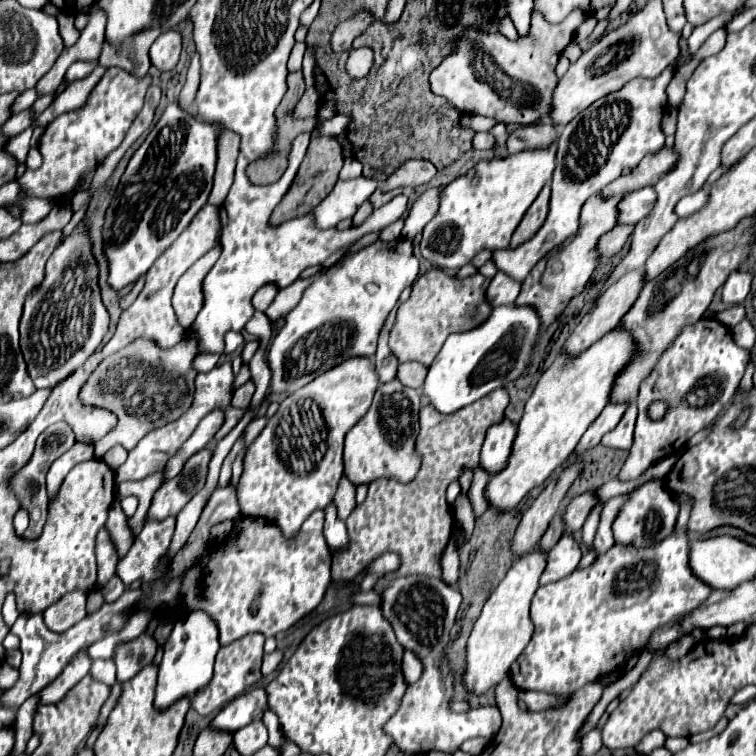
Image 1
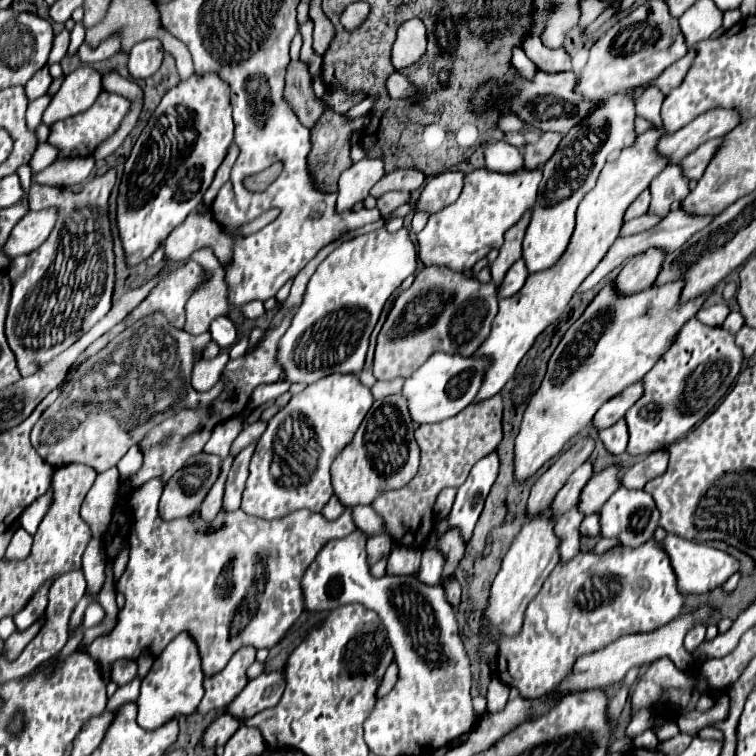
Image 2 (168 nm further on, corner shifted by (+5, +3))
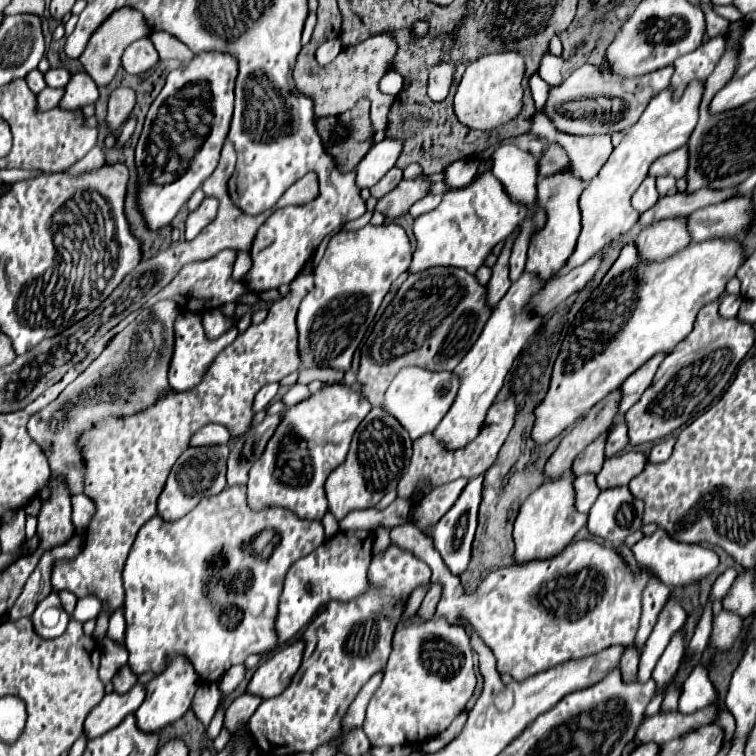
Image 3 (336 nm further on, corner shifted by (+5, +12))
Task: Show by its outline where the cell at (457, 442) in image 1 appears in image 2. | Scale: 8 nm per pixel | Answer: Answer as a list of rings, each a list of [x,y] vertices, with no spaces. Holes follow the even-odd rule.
[[[494,395],[486,401],[470,403],[462,413],[436,425],[418,425],[416,441],[422,451],[416,477],[400,489],[385,491],[372,501],[372,509],[384,519],[386,533],[402,545],[424,547],[436,517],[434,503],[444,487],[460,487],[472,465],[486,453],[494,451],[502,439],[502,397]]]

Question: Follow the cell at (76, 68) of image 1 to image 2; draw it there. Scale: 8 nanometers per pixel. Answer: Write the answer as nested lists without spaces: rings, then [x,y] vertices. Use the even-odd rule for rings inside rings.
[[[76,23],[76,27],[72,29],[72,41],[70,41],[68,55],[76,55],[78,53],[78,45],[82,45],[82,41],[84,41],[84,25]]]

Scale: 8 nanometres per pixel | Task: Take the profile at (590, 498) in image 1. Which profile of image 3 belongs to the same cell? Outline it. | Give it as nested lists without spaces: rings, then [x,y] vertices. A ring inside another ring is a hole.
[[[624,452],[604,462],[604,468],[596,476],[600,490],[614,486],[628,486],[628,482],[646,468],[648,460],[644,452]]]

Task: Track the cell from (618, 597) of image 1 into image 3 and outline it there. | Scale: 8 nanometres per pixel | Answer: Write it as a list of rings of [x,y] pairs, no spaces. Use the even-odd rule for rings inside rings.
[[[414,522],[396,526],[390,538],[432,568],[432,584],[442,586],[442,598],[434,616],[446,618],[454,626],[472,628],[492,650],[496,670],[510,674],[518,682],[546,672],[556,664],[634,642],[642,612],[640,598],[650,574],[640,570],[640,576],[632,576],[618,552],[606,544],[594,540],[570,542],[554,558],[496,568],[480,580],[474,592],[464,592],[460,580],[440,562],[432,540]]]

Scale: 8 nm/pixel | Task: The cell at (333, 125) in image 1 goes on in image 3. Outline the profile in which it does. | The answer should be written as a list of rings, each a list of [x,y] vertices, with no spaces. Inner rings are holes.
[[[394,70],[388,72],[384,76],[384,80],[380,82],[380,90],[386,92],[386,94],[392,94],[392,96],[396,96],[402,90],[402,86],[404,86],[404,78],[398,72],[394,72]]]

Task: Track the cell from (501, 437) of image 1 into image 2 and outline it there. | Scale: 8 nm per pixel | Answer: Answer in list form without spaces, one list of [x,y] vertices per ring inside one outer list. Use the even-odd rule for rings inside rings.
[[[498,451],[488,453],[486,457],[482,457],[482,461],[478,461],[472,467],[466,483],[458,487],[458,495],[450,511],[450,527],[460,527],[462,537],[466,541],[472,535],[472,529],[482,513],[484,501],[498,477],[498,471],[500,471]]]

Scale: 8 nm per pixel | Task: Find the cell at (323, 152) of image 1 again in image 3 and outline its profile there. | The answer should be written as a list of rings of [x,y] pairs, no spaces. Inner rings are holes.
[[[360,100],[352,110],[318,118],[318,134],[322,136],[322,142],[326,150],[336,158],[338,168],[342,172],[354,170],[362,156],[372,148],[372,122],[370,122],[370,102]]]

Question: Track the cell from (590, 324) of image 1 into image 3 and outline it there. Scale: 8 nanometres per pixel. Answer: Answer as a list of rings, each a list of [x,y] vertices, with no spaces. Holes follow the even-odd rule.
[[[676,216],[658,220],[652,226],[644,228],[636,238],[636,246],[642,260],[664,260],[674,252],[686,248],[692,242],[686,222],[688,216]]]

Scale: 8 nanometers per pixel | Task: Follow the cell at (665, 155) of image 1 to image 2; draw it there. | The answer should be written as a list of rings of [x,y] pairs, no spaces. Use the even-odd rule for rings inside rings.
[[[712,109],[702,113],[702,117],[696,117],[674,135],[662,137],[656,145],[656,151],[668,159],[668,165],[676,165],[680,163],[680,157],[686,157],[708,139],[726,135],[736,125],[738,113],[734,113],[732,109]]]

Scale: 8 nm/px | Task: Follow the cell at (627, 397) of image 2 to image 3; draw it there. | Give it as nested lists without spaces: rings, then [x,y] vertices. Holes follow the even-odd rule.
[[[654,356],[654,360],[650,360],[650,364],[646,364],[646,368],[638,368],[638,372],[634,372],[626,380],[626,384],[622,384],[622,402],[620,402],[620,410],[618,410],[618,420],[624,420],[624,414],[628,412],[628,408],[634,406],[640,400],[640,396],[644,394],[644,390],[652,384],[652,378],[664,358],[666,356]]]

